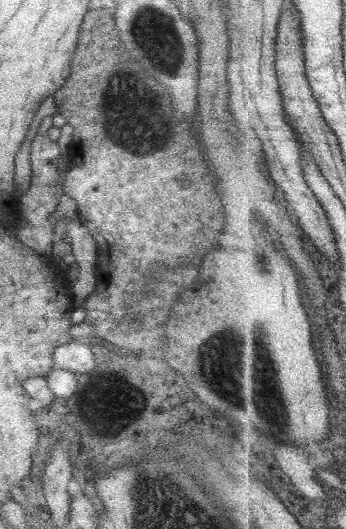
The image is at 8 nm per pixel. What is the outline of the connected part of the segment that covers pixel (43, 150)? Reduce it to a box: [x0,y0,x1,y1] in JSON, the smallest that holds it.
[16,126,65,256]

